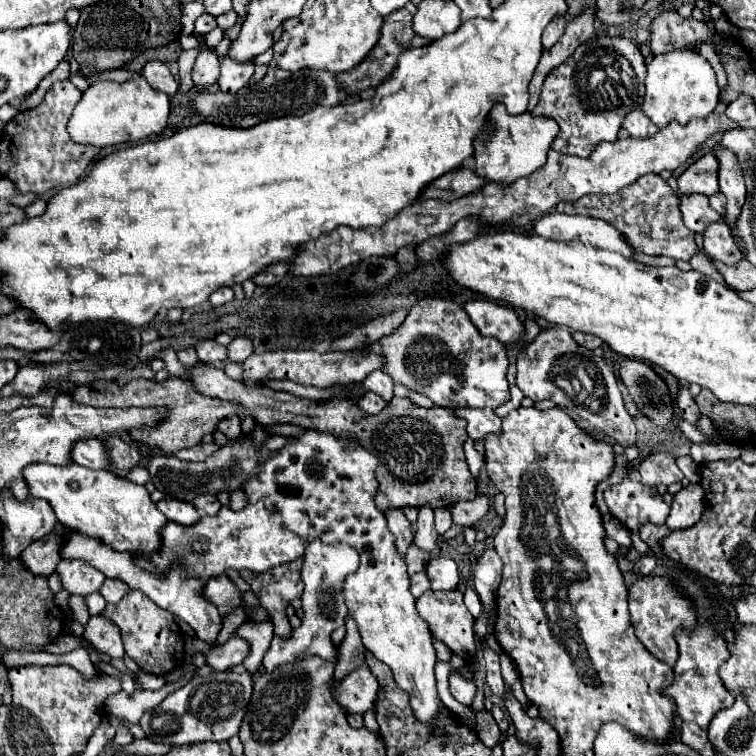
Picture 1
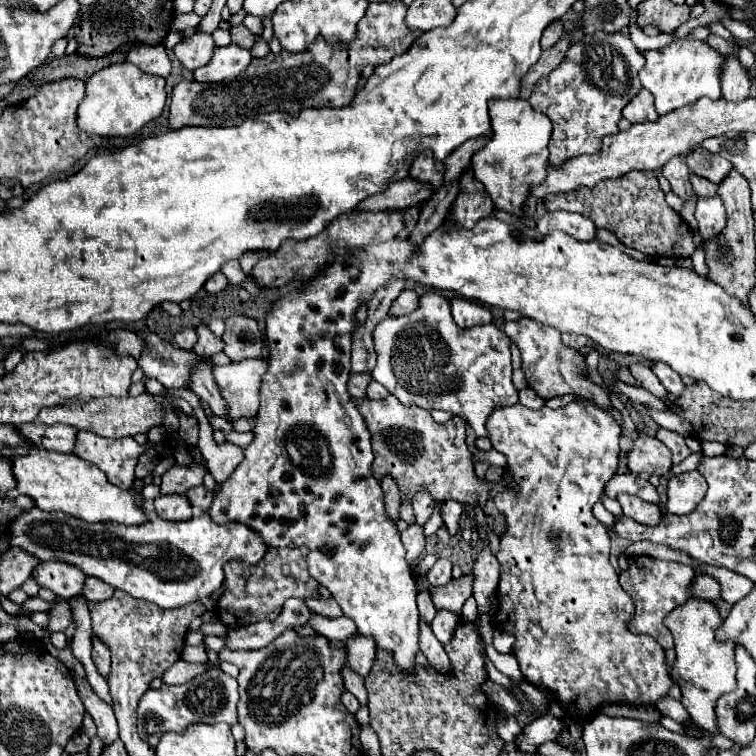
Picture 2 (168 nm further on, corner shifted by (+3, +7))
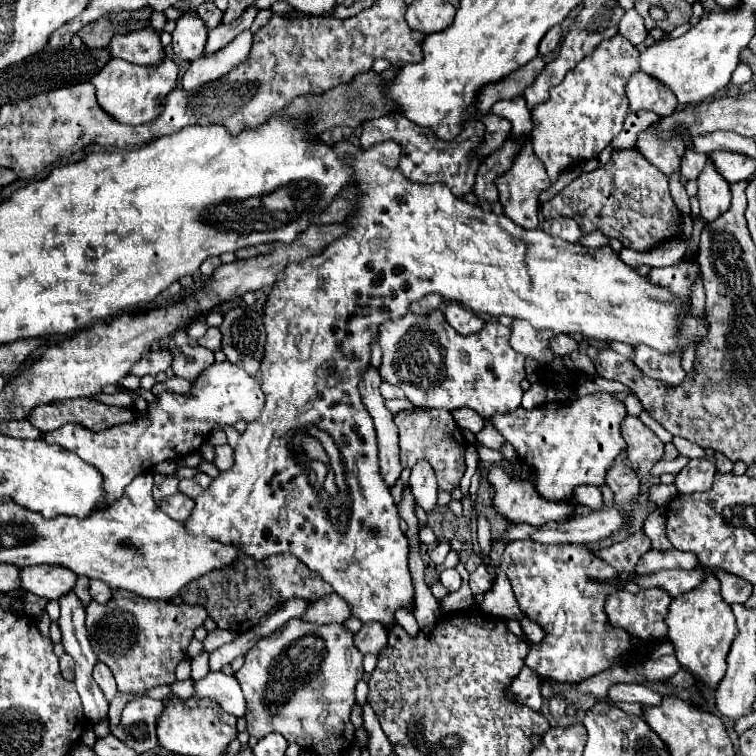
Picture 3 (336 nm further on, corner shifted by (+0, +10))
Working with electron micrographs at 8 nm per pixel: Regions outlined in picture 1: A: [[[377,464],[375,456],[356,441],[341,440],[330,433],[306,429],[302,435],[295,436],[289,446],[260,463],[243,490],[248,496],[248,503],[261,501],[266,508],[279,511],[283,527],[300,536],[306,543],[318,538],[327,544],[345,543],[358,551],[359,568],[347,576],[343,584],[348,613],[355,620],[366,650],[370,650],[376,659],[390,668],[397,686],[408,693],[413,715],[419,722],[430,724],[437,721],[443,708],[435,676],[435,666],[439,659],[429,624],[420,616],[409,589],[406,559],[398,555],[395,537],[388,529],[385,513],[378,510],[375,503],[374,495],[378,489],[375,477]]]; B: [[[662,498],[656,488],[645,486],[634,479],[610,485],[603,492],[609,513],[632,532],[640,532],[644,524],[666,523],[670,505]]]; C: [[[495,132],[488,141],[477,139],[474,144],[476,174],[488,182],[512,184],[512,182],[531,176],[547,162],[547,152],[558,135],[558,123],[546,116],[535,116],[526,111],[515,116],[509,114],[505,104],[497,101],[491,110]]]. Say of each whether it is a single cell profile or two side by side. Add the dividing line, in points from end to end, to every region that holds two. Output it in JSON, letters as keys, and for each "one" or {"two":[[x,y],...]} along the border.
{"A":"one","B":"one","C":"one"}

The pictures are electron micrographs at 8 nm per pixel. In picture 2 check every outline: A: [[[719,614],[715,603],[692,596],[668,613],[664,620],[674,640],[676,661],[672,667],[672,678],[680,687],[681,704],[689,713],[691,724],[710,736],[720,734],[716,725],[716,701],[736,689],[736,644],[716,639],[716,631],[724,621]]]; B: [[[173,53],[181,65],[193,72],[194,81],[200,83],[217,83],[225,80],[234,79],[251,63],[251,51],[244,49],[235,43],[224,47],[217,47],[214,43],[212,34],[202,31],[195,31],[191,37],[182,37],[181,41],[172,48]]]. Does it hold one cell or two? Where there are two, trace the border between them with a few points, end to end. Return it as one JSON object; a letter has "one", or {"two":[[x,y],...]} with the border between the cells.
{"A":"one","B":{"two":[[215,45],[213,54],[208,61],[192,71]]}}

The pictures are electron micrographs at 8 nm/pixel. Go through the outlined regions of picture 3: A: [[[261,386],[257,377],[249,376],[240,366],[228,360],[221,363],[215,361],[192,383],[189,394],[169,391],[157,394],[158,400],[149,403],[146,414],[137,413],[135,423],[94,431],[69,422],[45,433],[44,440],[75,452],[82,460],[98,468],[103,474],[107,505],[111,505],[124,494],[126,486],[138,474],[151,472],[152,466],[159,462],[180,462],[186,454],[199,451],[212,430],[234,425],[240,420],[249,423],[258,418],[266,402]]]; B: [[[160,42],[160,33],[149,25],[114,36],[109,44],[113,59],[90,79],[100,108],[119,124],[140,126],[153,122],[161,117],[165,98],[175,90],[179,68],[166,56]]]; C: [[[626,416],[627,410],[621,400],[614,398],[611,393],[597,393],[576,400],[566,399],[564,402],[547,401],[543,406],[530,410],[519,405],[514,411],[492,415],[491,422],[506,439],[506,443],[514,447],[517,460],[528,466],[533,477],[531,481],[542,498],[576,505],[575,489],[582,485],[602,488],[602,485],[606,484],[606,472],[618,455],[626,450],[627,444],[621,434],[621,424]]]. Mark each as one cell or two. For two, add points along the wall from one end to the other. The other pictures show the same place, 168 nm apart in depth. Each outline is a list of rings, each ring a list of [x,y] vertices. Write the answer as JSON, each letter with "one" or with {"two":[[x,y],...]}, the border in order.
{"A":"one","B":{"two":[[166,56],[158,65],[145,66],[132,63],[126,59],[113,59]]},"C":"one"}

